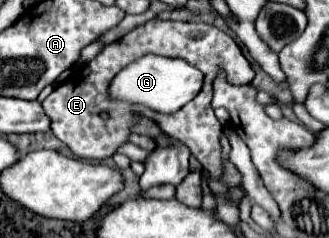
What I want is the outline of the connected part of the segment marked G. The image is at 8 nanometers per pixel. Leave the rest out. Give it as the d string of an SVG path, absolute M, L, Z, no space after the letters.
M147 54L141 56L139 60L133 60L131 64L127 64L127 68L121 68L117 76L113 76L109 84L109 96L129 104L145 106L157 114L175 114L179 112L179 108L183 108L199 94L201 84L203 74L185 60Z

